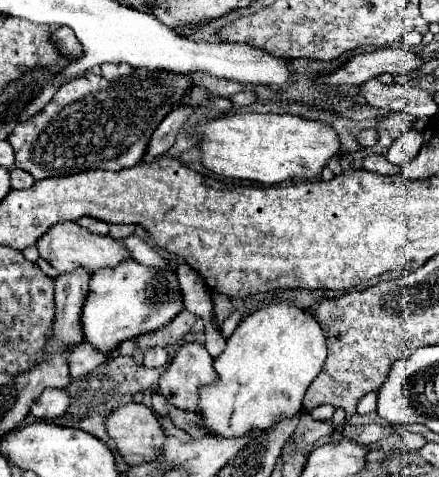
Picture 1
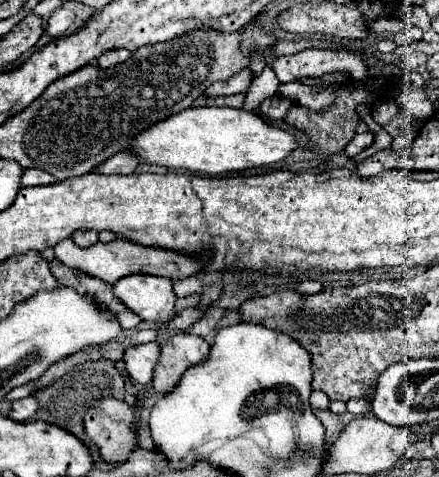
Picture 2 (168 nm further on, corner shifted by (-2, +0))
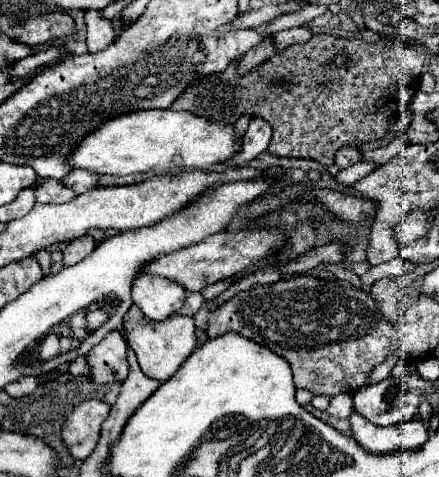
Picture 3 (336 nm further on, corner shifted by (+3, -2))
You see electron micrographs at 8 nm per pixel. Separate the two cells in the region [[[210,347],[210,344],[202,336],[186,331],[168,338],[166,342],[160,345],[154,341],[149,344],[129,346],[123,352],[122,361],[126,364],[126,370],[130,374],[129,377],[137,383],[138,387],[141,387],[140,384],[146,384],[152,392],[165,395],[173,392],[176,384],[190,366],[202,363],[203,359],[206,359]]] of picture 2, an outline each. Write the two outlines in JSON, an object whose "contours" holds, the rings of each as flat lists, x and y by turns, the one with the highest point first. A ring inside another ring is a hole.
{"contours":[[[187,331,160,344,160,356,150,385,152,392,159,395,173,392,184,372,206,359,210,347,202,336]],[[154,341,149,344,129,346,123,353,122,361,126,364,131,380,135,381,138,387,141,387,140,384,150,387,154,368,160,356,159,344]]]}

